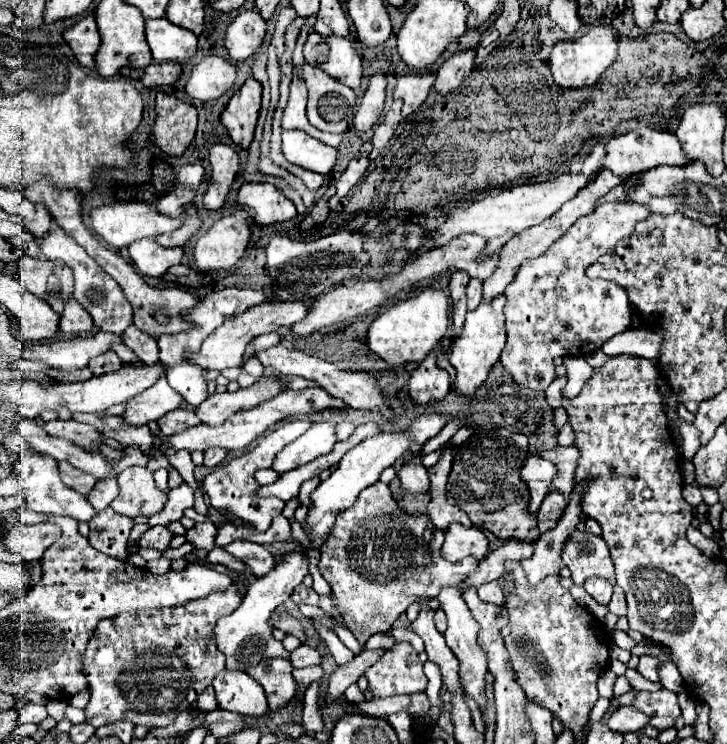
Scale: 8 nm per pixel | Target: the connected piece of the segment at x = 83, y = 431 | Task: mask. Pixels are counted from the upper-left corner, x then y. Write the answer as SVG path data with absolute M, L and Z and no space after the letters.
M53 420L45 424L45 430L51 436L71 440L75 444L81 444L81 448L87 448L87 450L97 450L97 444L101 442L101 434L95 428L91 428L89 424L75 422L75 420L67 420L67 422Z

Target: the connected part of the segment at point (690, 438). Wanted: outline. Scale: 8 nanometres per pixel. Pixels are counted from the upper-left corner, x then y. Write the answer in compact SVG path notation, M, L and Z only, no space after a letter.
M679 420L679 424L681 424L681 436L683 436L683 456L691 458L697 452L697 448L701 446L699 430L693 424L687 424L683 420Z

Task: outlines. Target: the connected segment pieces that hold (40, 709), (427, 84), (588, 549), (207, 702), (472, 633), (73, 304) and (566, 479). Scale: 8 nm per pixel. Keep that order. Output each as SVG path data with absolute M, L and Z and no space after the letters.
M29 702L25 708L19 710L19 724L23 724L23 722L35 722L35 724L39 724L45 718L47 718L47 710L41 704Z
M407 74L407 76L401 76L397 80L397 86L395 86L395 98L401 98L407 108L417 110L425 102L429 90L433 88L433 82L435 82L433 74Z
M579 530L571 532L567 544L563 546L561 558L565 566L569 566L571 578L577 586L581 586L591 576L615 576L609 548L601 536Z
M207 686L207 688L199 694L199 698L197 698L197 706L199 706L199 710L201 710L201 712L211 712L211 710L217 710L218 703L217 700L215 700L214 688Z
M449 586L449 588L443 588L441 594L437 596L441 600L441 608L443 612L447 614L447 632L445 632L445 640L447 640L447 646L453 650L453 654L457 656L459 660L459 678L461 678L461 686L463 686L463 692L475 700L475 704L479 706L481 710L481 720L485 724L485 706L487 706L487 694L485 694L485 674L487 674L487 658L485 658L485 652L479 648L477 644L477 634L479 634L479 624L475 622L475 618L471 616L465 600L463 600L463 594L459 592L459 588L455 586Z
M71 298L67 302L65 312L61 314L59 328L61 328L63 334L83 334L83 332L93 328L93 320L91 320L91 316L83 308L79 308L77 300Z
M557 446L555 450L541 450L541 456L545 460L551 460L557 468L557 476L559 478L559 490L565 496L567 504L571 502L571 492L573 492L573 472L579 460L579 452L575 450L575 446Z

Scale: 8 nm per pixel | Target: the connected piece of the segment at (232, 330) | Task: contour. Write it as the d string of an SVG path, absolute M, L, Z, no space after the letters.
M307 300L307 302L271 302L271 304L261 304L255 308L249 308L247 312L235 316L233 320L227 320L215 332L211 332L201 346L201 352L195 356L195 362L199 366L203 366L205 370L219 370L219 372L233 368L233 366L241 366L245 346L253 338L257 338L261 334L277 332L281 326L293 326L295 322L303 320L303 316L307 316L307 312L309 312L311 302L313 300Z

